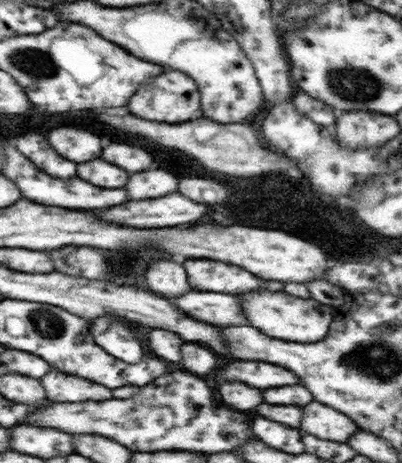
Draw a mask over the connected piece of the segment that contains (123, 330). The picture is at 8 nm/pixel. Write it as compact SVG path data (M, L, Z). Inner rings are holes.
M105 315L92 319L91 322L97 342L107 352L113 352L113 356L117 356L121 360L129 360L131 364L135 364L143 358L143 346L135 338L133 328L127 326L125 322L121 322L121 318Z

